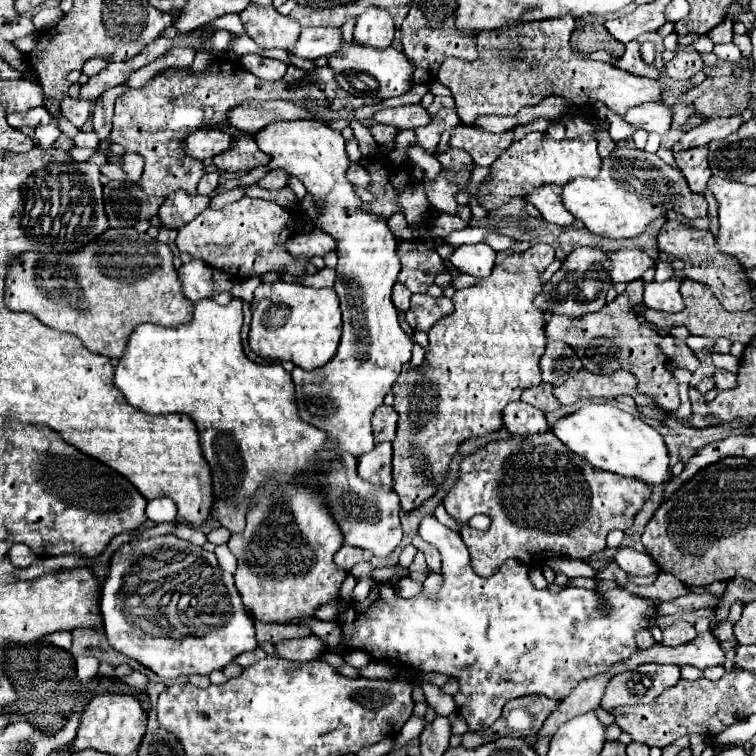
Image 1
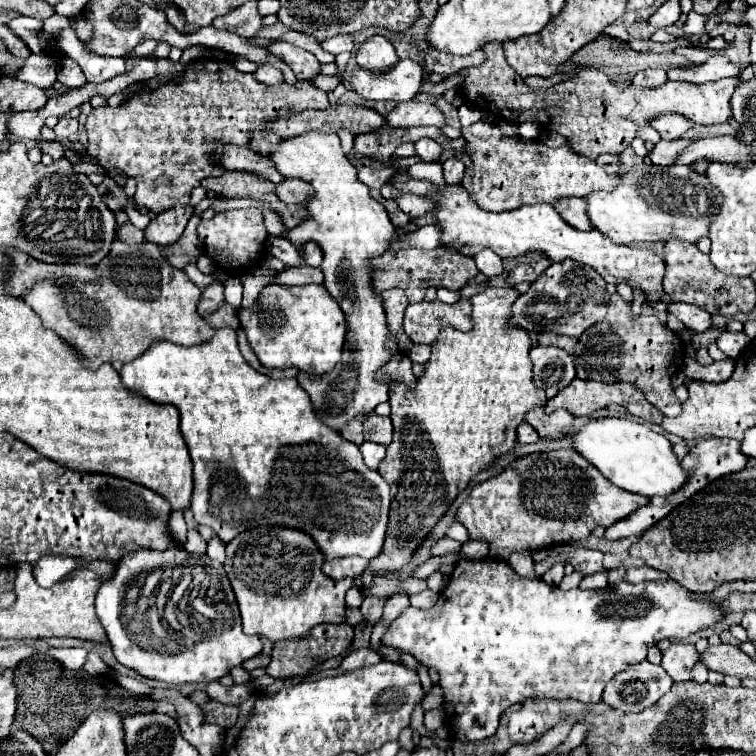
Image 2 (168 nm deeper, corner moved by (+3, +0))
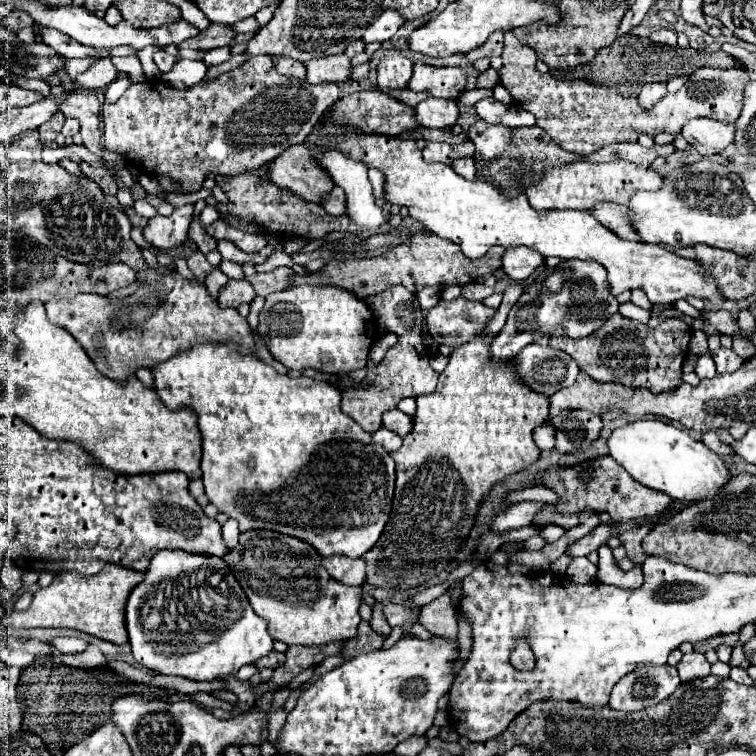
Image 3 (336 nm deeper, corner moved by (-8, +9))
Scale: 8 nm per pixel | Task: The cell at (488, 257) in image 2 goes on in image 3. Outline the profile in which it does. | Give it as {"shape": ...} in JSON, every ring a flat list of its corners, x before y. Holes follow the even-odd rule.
{"shape":[[513,247,513,249,507,249,503,253,503,271,515,281,523,281,543,261,545,261,543,255,539,255,537,251,531,251,527,247]]}

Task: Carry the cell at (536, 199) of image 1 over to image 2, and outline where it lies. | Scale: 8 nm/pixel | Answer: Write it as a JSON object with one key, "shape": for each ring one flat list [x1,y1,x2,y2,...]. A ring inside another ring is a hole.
{"shape":[[562,198,554,206,556,212,576,230,592,230,592,224,588,224,588,206,584,204,584,198]]}

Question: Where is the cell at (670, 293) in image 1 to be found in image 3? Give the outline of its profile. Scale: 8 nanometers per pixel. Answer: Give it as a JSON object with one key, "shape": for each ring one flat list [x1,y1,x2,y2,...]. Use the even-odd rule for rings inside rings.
{"shape":[[717,309,717,311,701,311,701,315,703,315,703,319,711,325,711,327,715,327,719,333,723,333,723,335,731,335,731,337,749,337,747,333,743,333,739,327,737,327,737,323,733,321,733,315,729,313,729,311,725,311,725,309]]}

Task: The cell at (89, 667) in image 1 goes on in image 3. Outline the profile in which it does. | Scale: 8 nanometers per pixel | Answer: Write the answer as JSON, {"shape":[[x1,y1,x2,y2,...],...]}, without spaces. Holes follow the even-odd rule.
{"shape":[[55,637,51,641,51,645,59,651,59,653,65,653,65,655,77,655,77,653,83,653,87,649,87,641,79,639,79,637]]}

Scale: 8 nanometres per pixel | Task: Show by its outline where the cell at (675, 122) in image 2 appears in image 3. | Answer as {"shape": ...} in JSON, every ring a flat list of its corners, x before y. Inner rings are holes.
{"shape":[[707,117,691,119,683,129,681,135,705,157,721,153,735,137,735,123,721,123]]}

